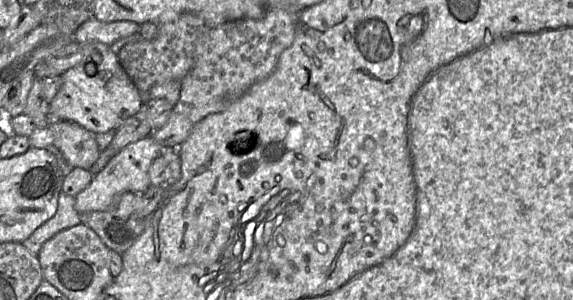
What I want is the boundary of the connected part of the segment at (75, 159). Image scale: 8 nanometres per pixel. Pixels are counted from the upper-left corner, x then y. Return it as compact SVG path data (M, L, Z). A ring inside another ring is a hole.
M52 118L48 127L54 133L53 144L61 151L65 160L74 168L90 170L101 152L96 134L77 123Z

